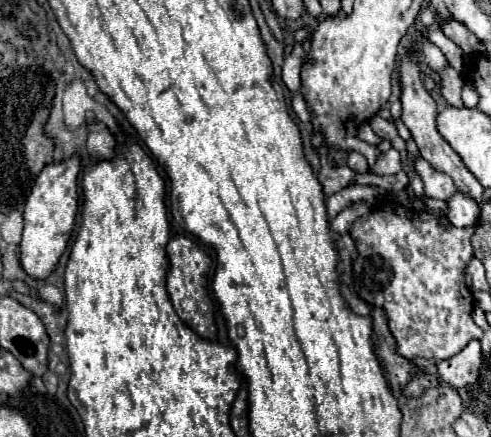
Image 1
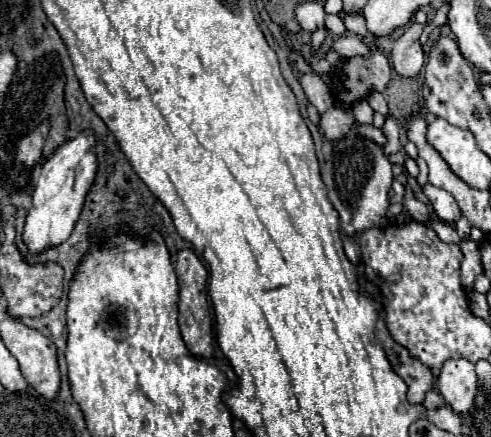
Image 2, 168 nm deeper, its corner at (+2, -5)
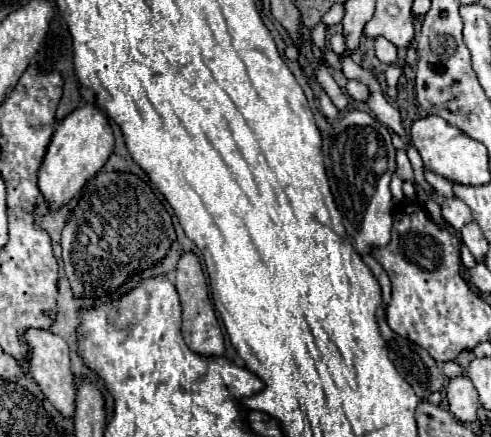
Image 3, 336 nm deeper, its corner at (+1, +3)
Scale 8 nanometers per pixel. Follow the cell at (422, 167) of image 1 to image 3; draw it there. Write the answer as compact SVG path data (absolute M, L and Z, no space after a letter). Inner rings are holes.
M456 196L444 198L444 202L442 202L442 216L454 230L460 230L464 224L468 224L472 220L470 208Z

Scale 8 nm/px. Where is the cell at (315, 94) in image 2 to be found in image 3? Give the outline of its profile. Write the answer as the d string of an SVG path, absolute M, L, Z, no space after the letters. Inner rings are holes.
M320 92L318 100L320 100L320 110L324 112L324 116L326 116L326 118L334 118L334 116L338 114L336 106L330 102L330 98L328 98L328 94L326 94L326 92Z

